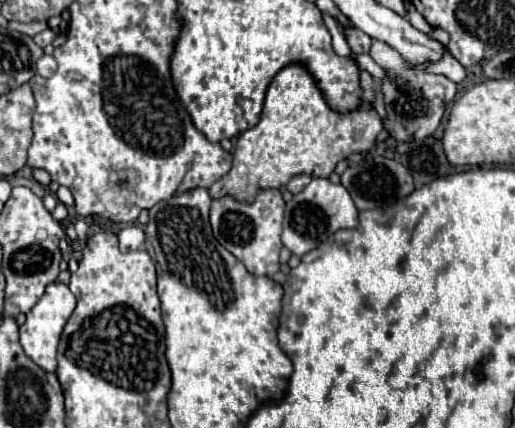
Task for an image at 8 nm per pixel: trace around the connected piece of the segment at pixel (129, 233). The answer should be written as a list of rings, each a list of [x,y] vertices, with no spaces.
[[[130,225],[130,227],[124,227],[118,233],[118,239],[120,239],[120,249],[122,251],[140,249],[144,245],[144,231],[140,227],[136,227],[136,225]]]

